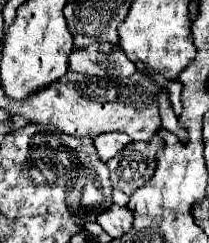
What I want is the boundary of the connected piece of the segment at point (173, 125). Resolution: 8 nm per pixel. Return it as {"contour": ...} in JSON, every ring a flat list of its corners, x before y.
{"contour":[[162,91,158,95,160,99,160,117,162,117,162,129,164,131,170,131,174,135,178,135,182,139,182,143,186,143,186,127,182,127,172,111,172,103,168,99,168,91]]}

